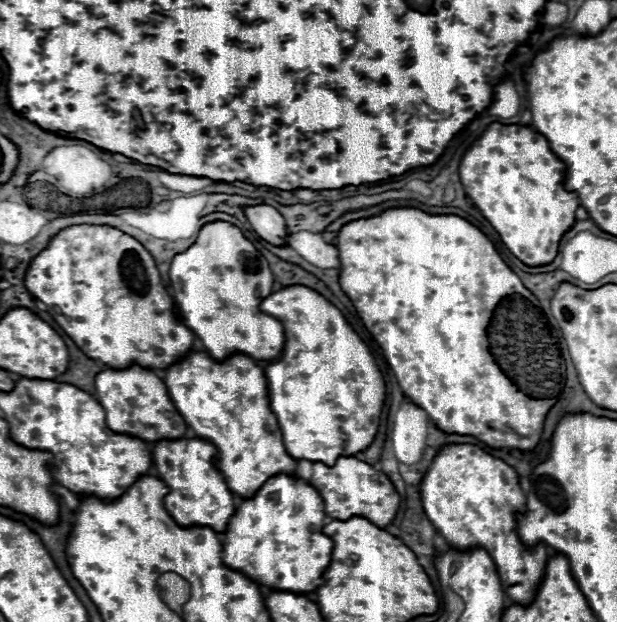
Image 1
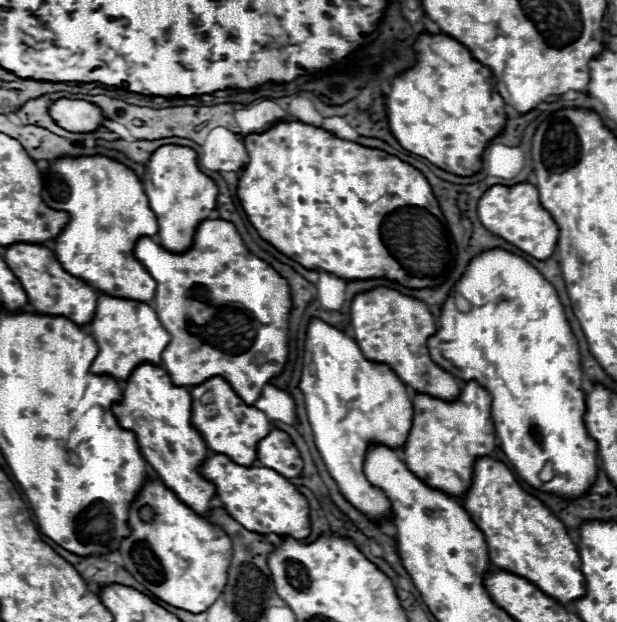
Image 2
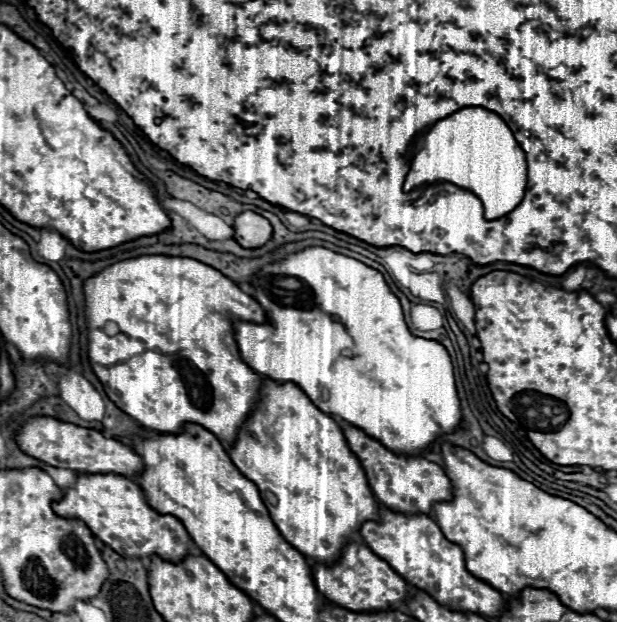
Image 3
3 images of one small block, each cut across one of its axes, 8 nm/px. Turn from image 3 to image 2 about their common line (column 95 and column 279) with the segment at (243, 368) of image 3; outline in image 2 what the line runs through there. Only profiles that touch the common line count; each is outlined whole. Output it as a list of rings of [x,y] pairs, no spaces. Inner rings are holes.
[[[202,220],[194,232],[194,242],[192,242],[192,248],[188,248],[186,252],[170,252],[162,246],[158,246],[152,238],[148,236],[142,236],[136,246],[134,246],[134,256],[138,258],[138,262],[146,268],[146,272],[156,280],[156,292],[154,292],[154,300],[152,300],[152,308],[158,316],[158,320],[162,322],[162,326],[166,328],[166,332],[170,334],[170,344],[164,348],[162,352],[162,360],[160,360],[160,366],[168,372],[170,380],[176,384],[176,386],[196,386],[196,384],[202,384],[204,380],[212,378],[212,376],[222,376],[232,388],[234,392],[246,402],[246,404],[254,404],[262,392],[262,388],[268,384],[268,380],[276,374],[282,372],[284,364],[286,364],[286,358],[288,358],[288,316],[290,316],[290,288],[288,288],[288,282],[270,266],[266,264],[264,260],[252,256],[248,252],[248,248],[244,246],[236,226],[228,220]]]

